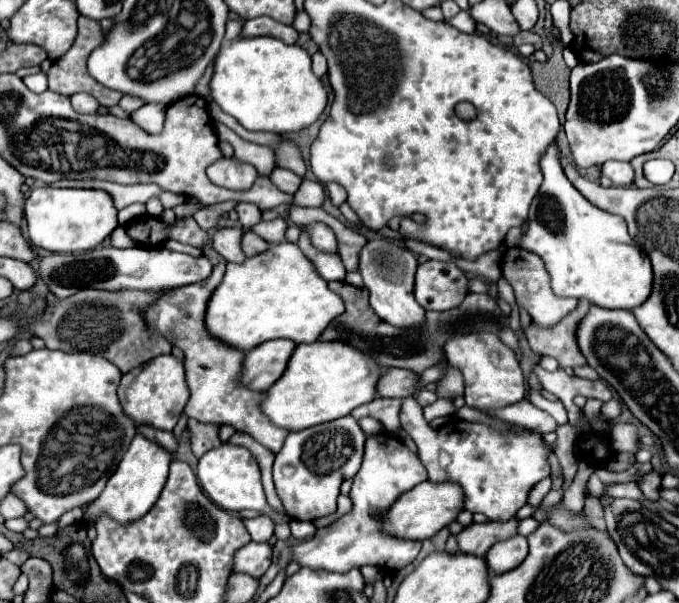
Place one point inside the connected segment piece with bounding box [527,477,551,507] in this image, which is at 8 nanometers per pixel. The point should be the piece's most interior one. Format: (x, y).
(536, 495)

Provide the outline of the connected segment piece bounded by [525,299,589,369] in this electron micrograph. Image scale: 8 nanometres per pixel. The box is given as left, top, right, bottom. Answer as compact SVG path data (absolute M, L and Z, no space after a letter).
M581 299L579 307L573 313L569 313L565 319L561 319L559 325L551 327L551 329L541 329L531 323L529 329L525 331L531 349L535 353L555 357L559 361L561 369L565 369L565 365L569 365L573 369L587 365L585 357L577 345L577 325L581 323L581 319L585 317L587 311L589 311L589 301Z

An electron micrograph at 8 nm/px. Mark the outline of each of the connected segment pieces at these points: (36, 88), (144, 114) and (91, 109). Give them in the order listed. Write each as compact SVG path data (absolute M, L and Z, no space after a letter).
M45 73L29 75L29 77L25 77L23 81L25 81L25 85L27 85L33 93L43 93L43 91L47 91L47 77L45 77Z
M147 103L141 109L137 109L131 119L141 127L147 129L147 133L159 133L163 129L163 121L165 121L165 105L161 103Z
M75 93L75 95L71 95L69 99L71 99L71 105L73 105L73 109L75 109L77 113L95 115L95 113L99 111L99 107L101 107L101 105L95 101L95 97L89 95L89 93Z

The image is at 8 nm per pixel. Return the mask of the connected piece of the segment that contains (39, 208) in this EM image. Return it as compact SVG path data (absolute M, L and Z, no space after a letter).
M39 187L33 189L25 203L25 219L29 227L29 239L35 247L47 249L51 253L73 253L73 251L87 251L99 245L111 231L117 227L117 209L113 207L113 199L105 191L95 189L57 189L57 187Z

